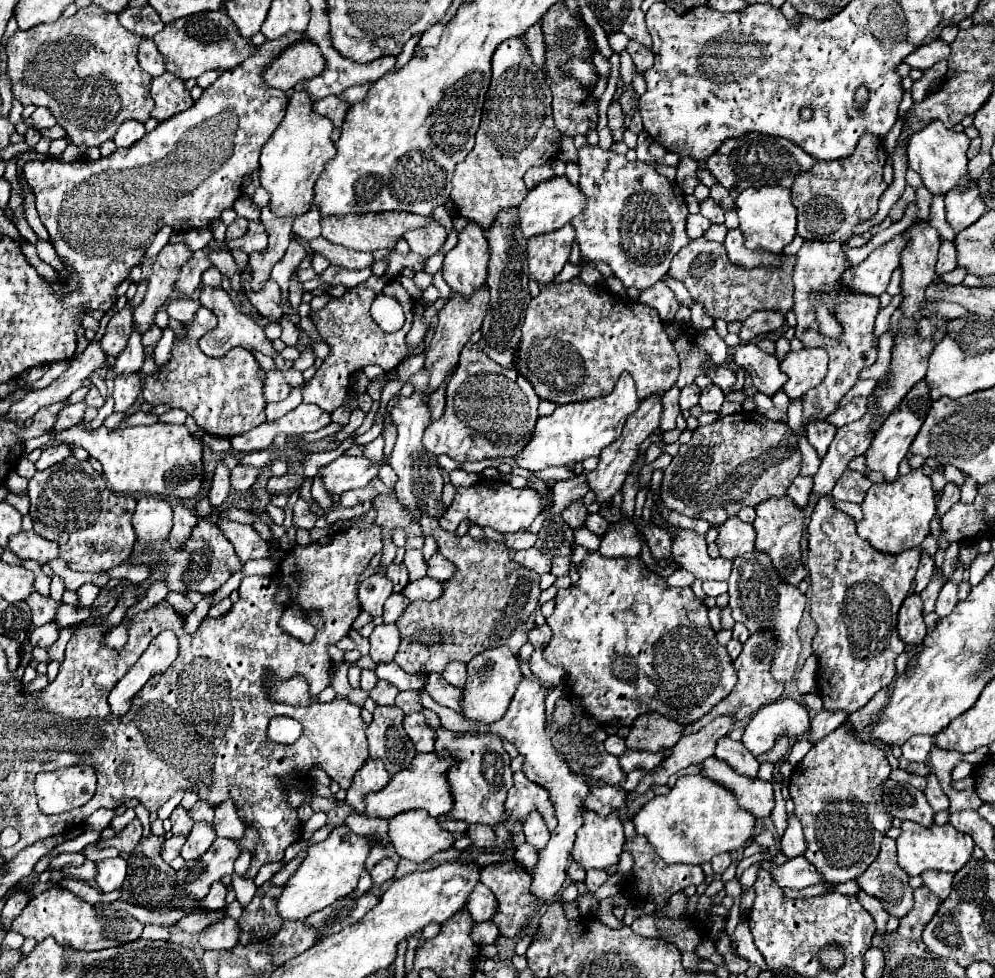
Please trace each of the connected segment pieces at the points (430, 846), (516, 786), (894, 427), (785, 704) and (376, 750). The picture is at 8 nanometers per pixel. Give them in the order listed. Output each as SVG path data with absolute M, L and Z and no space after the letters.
M411 810L391 818L389 840L401 858L417 864L429 860L435 852L449 850L455 842L453 834L425 810Z
M521 772L513 776L513 788L509 790L505 806L509 814L509 820L505 820L507 830L513 828L515 820L525 820L525 814L529 814L529 810L541 810L541 816L545 818L549 832L557 828L557 818L553 814L553 804L549 802L549 794L545 794L541 786L529 782Z
M925 380L917 382L917 384L907 392L907 396L901 400L899 410L893 412L893 414L883 422L881 430L875 434L871 446L869 446L867 454L865 454L865 458L867 458L867 470L871 470L871 472L875 472L875 470L883 472L885 478L887 478L887 482L893 482L893 480L897 478L899 462L905 458L905 454L907 454L907 450L909 450L913 438L917 436L917 430L921 428L921 424L923 424L923 420L925 420L925 414L929 412L931 404L933 404L933 398L929 396L929 386L927 386L927 382L925 382Z
M777 700L763 706L747 724L743 734L745 748L757 756L773 748L779 736L797 738L809 732L811 720L803 704L795 700Z
M377 706L373 722L367 728L369 758L383 760L389 774L397 774L403 768L409 768L417 754L413 750L413 742L405 738L401 716L403 710L397 706Z

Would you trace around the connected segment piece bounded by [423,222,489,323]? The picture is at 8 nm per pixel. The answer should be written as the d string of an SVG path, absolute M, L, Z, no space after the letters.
M469 222L465 226L465 230L459 232L457 246L447 252L445 262L443 262L443 278L445 278L445 282L451 288L451 296L440 298L433 306L427 307L423 313L425 321L429 323L433 316L445 305L445 302L449 298L453 298L455 294L459 294L463 298L471 298L475 290L485 288L485 284L487 284L487 262L489 262L489 244L487 244L487 238L483 238L483 230L475 222Z

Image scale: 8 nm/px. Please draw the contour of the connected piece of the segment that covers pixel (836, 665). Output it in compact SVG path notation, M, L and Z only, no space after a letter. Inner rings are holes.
M833 496L821 498L811 514L807 526L809 552L807 552L807 572L811 584L811 618L817 622L817 636L813 638L813 652L819 658L817 668L817 694L827 710L855 712L863 708L879 690L891 686L895 678L895 658L905 650L905 644L897 638L897 612L909 594L911 580L915 578L919 566L919 554L915 550L905 550L901 554L881 554L859 538L855 530L855 520L833 508Z

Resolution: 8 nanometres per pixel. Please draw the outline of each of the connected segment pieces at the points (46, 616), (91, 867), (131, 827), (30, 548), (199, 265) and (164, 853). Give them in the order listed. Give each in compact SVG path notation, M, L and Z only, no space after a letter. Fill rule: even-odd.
M33 592L33 598L29 598L27 604L33 610L31 622L35 626L43 626L47 622L53 622L55 620L55 614L57 614L57 608L61 606L61 602L55 602L53 598L45 598L39 592Z
M87 860L87 862L85 862L83 866L79 866L79 868L63 870L63 874L69 876L69 878L77 878L77 880L85 880L85 882L89 882L89 880L95 878L95 862Z
M135 818L133 822L129 822L115 838L107 840L107 846L113 846L117 848L119 852L133 852L133 848L139 844L143 836L143 830L141 830L141 822Z
M33 530L9 536L7 548L19 558L35 560L39 564L47 564L51 558L57 558L57 544L37 536Z
M213 240L207 248L197 250L193 254L193 258L189 258L181 266L181 274L179 274L179 278L175 282L175 288L173 288L179 296L187 298L187 296L191 296L197 290L197 284L201 284L201 274L211 266L211 262L207 260L207 250L215 250L215 248L217 250L225 250L225 246L221 242Z
M175 836L175 842L163 842L161 846L161 858L169 864L175 856L179 856L179 850L185 842L185 836Z

